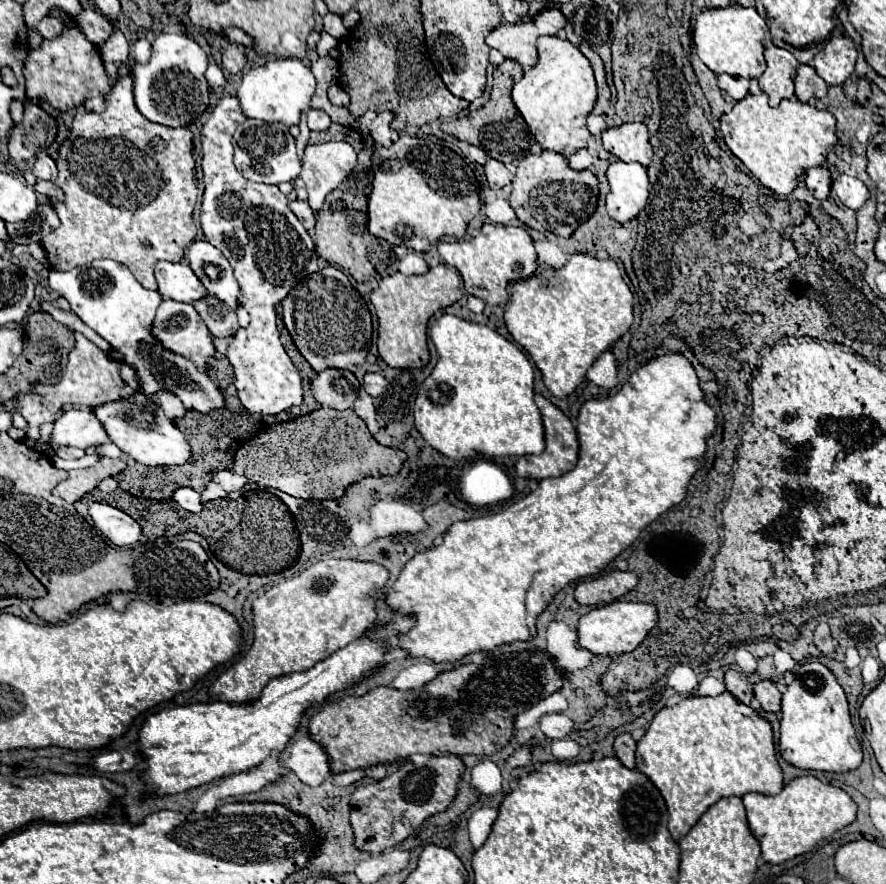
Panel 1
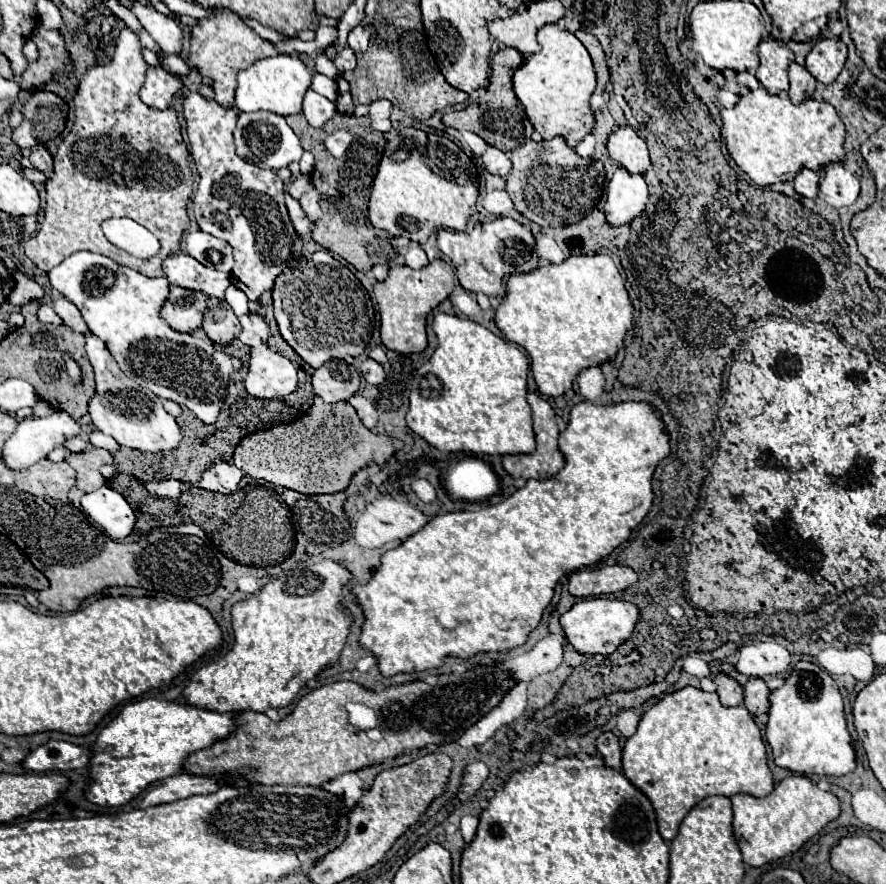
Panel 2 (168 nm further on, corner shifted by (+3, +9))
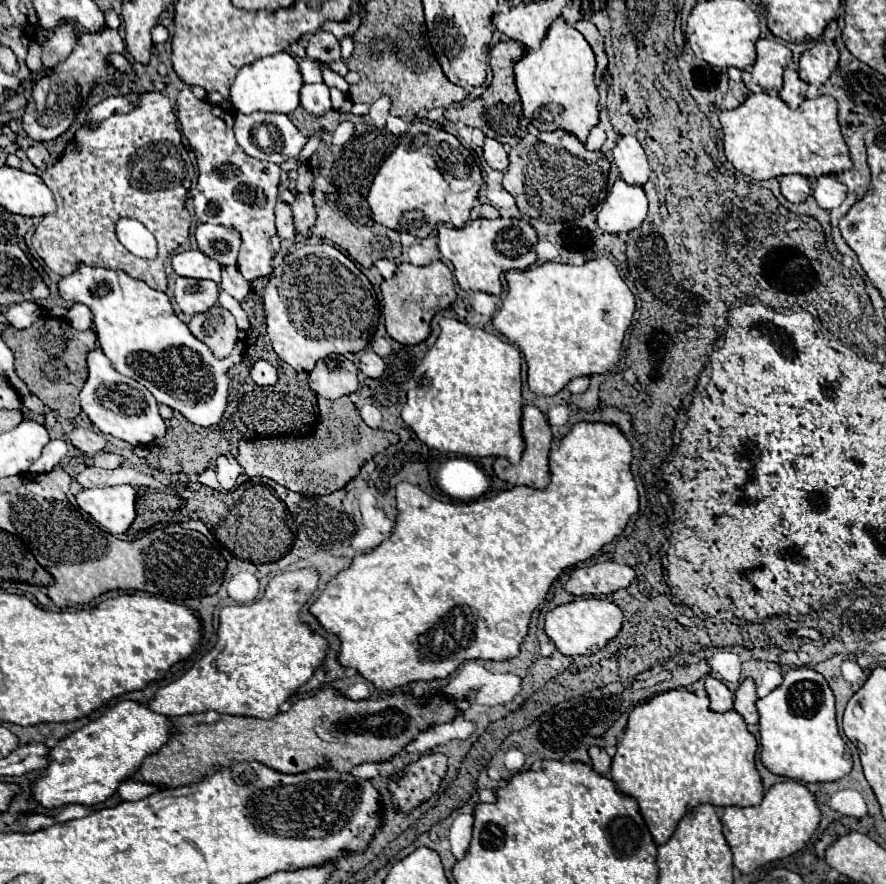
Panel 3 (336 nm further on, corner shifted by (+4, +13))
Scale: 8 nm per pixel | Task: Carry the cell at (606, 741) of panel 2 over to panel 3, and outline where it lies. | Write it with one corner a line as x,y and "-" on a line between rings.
591,747
589,749
589,757
591,757
591,767
595,773
607,777
611,771
611,757
605,753
605,749
601,747

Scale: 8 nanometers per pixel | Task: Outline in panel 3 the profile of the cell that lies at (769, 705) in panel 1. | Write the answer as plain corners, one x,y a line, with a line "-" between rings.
745,679
735,691
735,711
743,717
747,725
755,725
759,721
755,701
757,701
757,693
755,693
753,679

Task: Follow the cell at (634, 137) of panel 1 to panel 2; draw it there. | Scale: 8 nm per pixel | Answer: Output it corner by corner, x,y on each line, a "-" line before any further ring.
630,125
618,127
608,135
606,149
610,157
626,167
630,173
646,173
650,167
650,157
648,157
648,147
646,143
636,135
636,131

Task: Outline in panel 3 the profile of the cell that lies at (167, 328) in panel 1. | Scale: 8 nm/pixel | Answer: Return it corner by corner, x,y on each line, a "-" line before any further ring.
179,277
175,281
175,301
179,303
183,313
189,315
205,313
215,305
217,297
219,287
215,281
191,279
191,277

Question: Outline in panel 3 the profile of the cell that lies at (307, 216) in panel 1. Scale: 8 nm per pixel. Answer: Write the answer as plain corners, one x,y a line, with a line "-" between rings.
279,201
275,205
275,227
277,227
277,235
281,239
293,241
297,235
293,233
293,217
291,217
291,207
283,201

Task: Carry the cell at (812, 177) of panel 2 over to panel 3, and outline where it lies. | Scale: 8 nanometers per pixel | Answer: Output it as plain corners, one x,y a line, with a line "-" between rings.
785,175
779,179
781,193
789,203
801,203
811,195
809,179
801,175

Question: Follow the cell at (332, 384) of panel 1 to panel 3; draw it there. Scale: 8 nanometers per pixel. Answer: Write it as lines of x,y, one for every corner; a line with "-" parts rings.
343,355
319,359
315,369
309,373
309,387
325,399
339,399
343,395
351,395
359,387
357,367

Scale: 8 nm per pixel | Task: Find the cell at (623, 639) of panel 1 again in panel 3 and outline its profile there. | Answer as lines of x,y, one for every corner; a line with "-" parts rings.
583,597
555,607
545,615
545,633
563,655
593,655
611,641
623,623
623,613
607,599

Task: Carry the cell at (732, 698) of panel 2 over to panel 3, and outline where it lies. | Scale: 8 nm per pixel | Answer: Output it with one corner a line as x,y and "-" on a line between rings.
709,675
705,679
705,691
707,691
707,697
711,701
711,705
709,705
711,711
725,713
725,711
733,709
733,693
719,679

